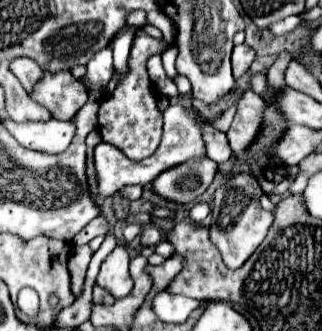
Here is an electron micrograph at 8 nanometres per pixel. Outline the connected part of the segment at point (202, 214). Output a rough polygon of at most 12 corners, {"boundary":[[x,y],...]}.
{"boundary":[[204,202],[190,210],[190,220],[200,224],[208,214],[210,206]]}

